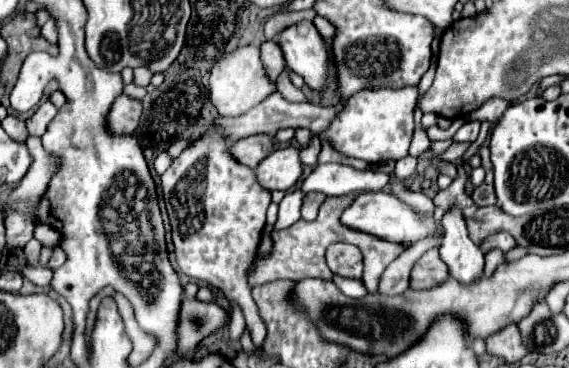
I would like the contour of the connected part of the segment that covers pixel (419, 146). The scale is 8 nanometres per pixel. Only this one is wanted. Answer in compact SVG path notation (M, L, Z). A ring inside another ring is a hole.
M417 103L417 107L415 108L414 111L415 130L409 148L409 155L414 157L418 157L421 153L423 153L426 150L426 146L428 147L428 136L427 133L423 130L420 122L422 116L423 113L419 109Z

